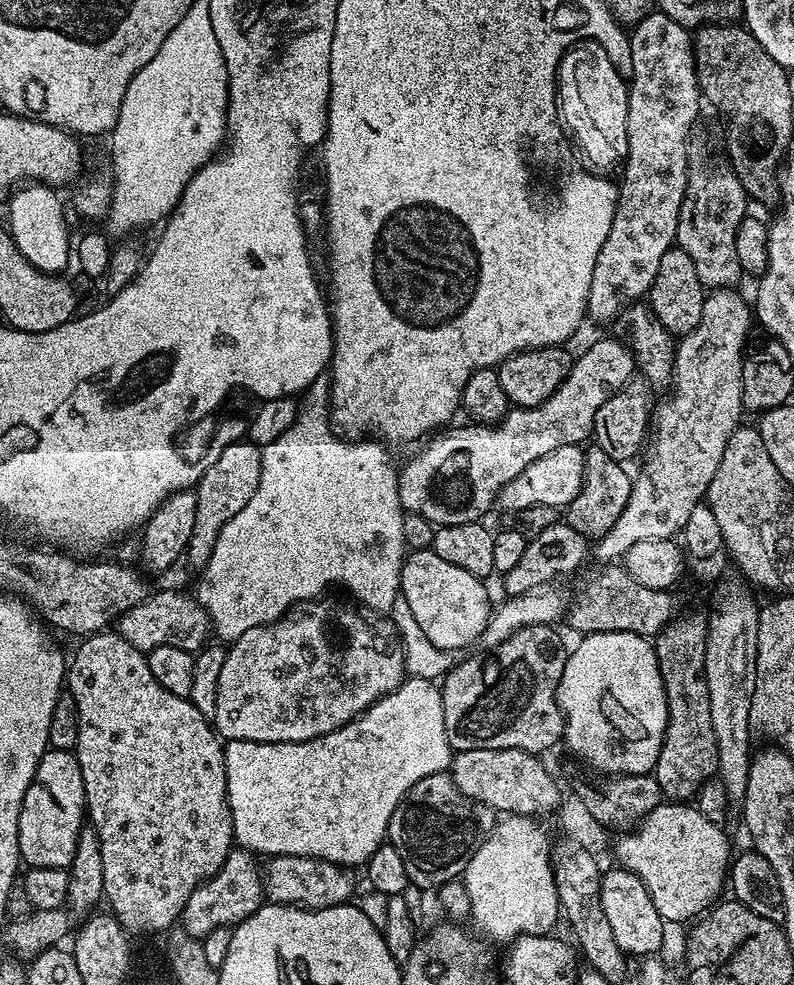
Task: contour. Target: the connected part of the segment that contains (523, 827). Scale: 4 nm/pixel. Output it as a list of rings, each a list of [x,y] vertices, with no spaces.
[[[505,815],[503,819],[497,823],[496,831],[488,835],[486,842],[482,842],[482,846],[478,846],[474,858],[470,858],[470,862],[464,871],[462,883],[470,901],[470,920],[473,920],[473,922],[476,923],[492,940],[505,940],[505,942],[511,942],[515,940],[517,936],[542,936],[551,933],[553,929],[555,929],[552,927],[555,926],[556,919],[558,921],[561,919],[562,909],[560,907],[560,899],[556,893],[556,874],[550,855],[550,843],[548,844],[547,834],[544,833],[536,823],[537,821],[531,816]]]

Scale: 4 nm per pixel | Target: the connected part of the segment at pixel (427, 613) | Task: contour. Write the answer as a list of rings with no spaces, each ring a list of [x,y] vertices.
[[[431,548],[409,551],[400,571],[400,595],[404,596],[410,611],[414,614],[418,627],[434,646],[456,654],[459,648],[468,648],[479,641],[486,630],[488,617],[492,615],[493,605],[488,604],[485,581],[461,570],[451,562],[438,558]]]

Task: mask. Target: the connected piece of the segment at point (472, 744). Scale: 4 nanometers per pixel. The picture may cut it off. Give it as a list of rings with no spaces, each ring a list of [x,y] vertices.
[[[535,624],[519,628],[506,642],[491,649],[488,656],[476,656],[451,667],[442,680],[446,738],[453,753],[466,750],[502,750],[517,748],[523,752],[544,754],[564,738],[564,712],[556,701],[562,670],[568,661],[569,649],[564,648],[555,627]]]

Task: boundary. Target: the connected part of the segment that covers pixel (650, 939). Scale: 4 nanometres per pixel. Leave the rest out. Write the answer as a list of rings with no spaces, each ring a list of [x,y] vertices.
[[[612,866],[600,877],[600,905],[602,914],[606,914],[606,922],[614,934],[614,942],[632,958],[648,958],[664,944],[664,928],[666,921],[654,910],[654,902],[643,882],[633,872],[625,868]]]

